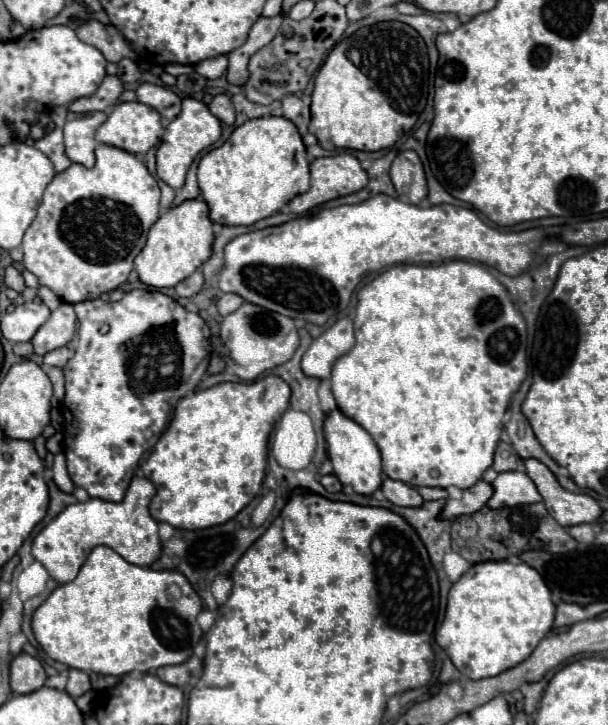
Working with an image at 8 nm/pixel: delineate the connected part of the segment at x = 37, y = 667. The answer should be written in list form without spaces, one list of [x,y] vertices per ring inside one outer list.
[[[18,653],[10,661],[10,687],[14,693],[26,695],[36,689],[40,689],[46,681],[46,673],[42,663],[28,655],[28,653]]]

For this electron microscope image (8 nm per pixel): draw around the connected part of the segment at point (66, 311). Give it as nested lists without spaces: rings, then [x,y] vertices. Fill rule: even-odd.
[[[62,303],[56,311],[52,311],[50,319],[36,331],[32,337],[34,353],[46,355],[58,347],[64,347],[76,333],[76,313],[72,305]]]

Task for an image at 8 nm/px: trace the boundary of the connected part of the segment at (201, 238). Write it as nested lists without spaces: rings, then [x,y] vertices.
[[[188,199],[176,207],[170,207],[150,229],[148,241],[142,253],[134,259],[134,267],[142,283],[164,289],[190,277],[212,255],[214,231],[208,215],[208,205],[202,199]]]

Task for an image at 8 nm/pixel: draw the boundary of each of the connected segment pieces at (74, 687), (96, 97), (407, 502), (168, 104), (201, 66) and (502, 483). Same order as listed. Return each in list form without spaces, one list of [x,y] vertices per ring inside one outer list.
[[[70,669],[70,677],[68,677],[68,685],[66,685],[68,695],[80,697],[80,695],[84,695],[84,693],[90,691],[90,689],[92,689],[92,685],[90,685],[88,673],[78,671],[78,669]]]
[[[106,75],[100,87],[96,89],[94,95],[90,97],[80,97],[68,105],[70,111],[74,113],[88,113],[88,111],[108,111],[118,99],[120,93],[124,91],[122,81],[116,75]]]
[[[384,479],[380,491],[384,493],[384,497],[388,501],[392,501],[394,505],[400,505],[400,507],[418,507],[424,503],[424,499],[418,495],[418,491],[412,485],[406,485],[402,481]]]
[[[142,83],[136,89],[136,99],[140,103],[146,103],[150,107],[154,107],[162,117],[166,119],[174,119],[180,113],[180,97],[176,95],[174,89],[170,87],[162,87],[162,85],[152,85],[152,83]]]
[[[220,55],[220,57],[212,57],[212,59],[204,59],[200,61],[194,71],[198,71],[202,77],[206,79],[218,79],[228,67],[228,57],[226,55]]]
[[[522,471],[498,473],[498,477],[492,481],[492,487],[494,487],[494,495],[488,501],[488,507],[492,509],[532,505],[542,501],[540,493],[536,491],[536,485]]]

